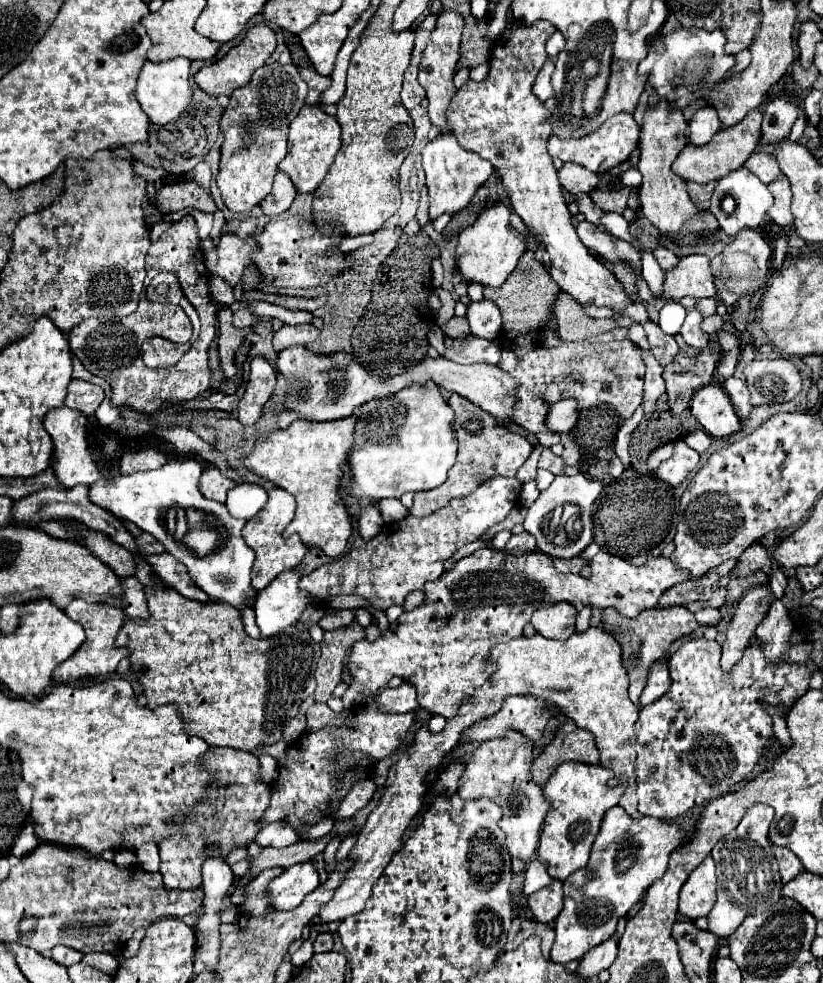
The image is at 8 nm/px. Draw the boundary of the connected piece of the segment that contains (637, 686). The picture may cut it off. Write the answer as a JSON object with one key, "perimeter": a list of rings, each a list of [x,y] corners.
{"perimeter":[[[670,606],[670,608],[650,608],[644,610],[642,614],[638,614],[638,618],[626,618],[622,614],[618,614],[618,610],[610,610],[606,608],[602,612],[602,628],[604,632],[612,634],[616,638],[616,642],[622,646],[622,664],[628,670],[628,678],[630,678],[630,700],[640,706],[640,694],[646,686],[646,674],[650,672],[650,666],[664,658],[670,644],[690,632],[694,632],[700,624],[696,622],[694,614],[690,610],[686,610],[684,606]]]}

